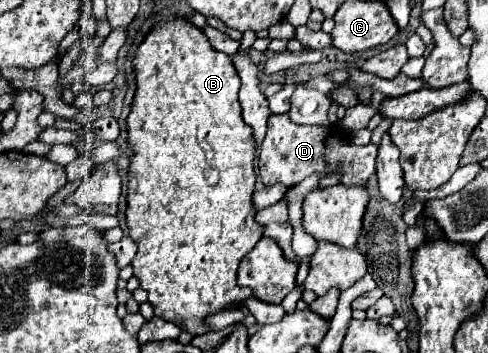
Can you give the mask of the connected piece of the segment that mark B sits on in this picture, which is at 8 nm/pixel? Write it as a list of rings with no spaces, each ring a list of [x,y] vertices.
[[[177,16],[167,22],[157,22],[133,58],[137,90],[127,116],[127,146],[133,152],[127,184],[127,226],[131,230],[129,236],[137,242],[139,250],[131,266],[141,282],[141,288],[149,294],[155,316],[193,334],[209,330],[203,322],[207,314],[239,304],[251,296],[249,288],[237,286],[237,266],[263,236],[261,228],[255,224],[257,210],[251,202],[255,188],[253,158],[255,140],[257,144],[263,142],[267,118],[271,114],[267,98],[261,92],[261,70],[247,54],[255,38],[255,32],[245,32],[239,42],[241,48],[231,62],[227,54],[211,48],[201,28],[193,26],[185,16]]]

